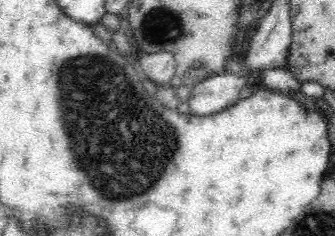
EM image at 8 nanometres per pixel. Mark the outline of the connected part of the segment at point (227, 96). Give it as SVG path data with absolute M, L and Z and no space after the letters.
M222 73L212 75L191 87L192 97L188 100L192 115L209 116L222 112L240 101L240 90L247 85L244 77Z

